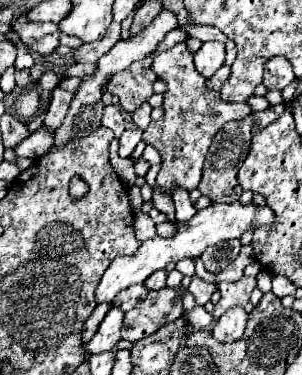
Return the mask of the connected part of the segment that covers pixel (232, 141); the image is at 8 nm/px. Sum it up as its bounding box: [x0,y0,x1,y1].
[198,104,284,204]

